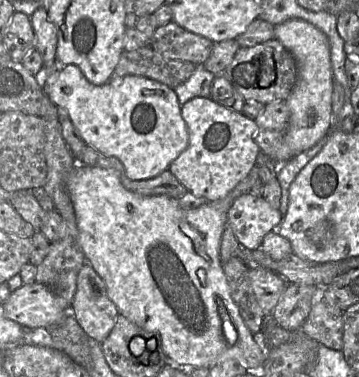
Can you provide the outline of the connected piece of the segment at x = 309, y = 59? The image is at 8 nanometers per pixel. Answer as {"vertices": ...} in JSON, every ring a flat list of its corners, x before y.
{"vertices":[[289,19,274,26,274,37,297,62,297,81,286,100,290,111,289,125,275,154,276,163,285,163,312,148,330,133,334,77,329,40,320,29,301,19]]}

